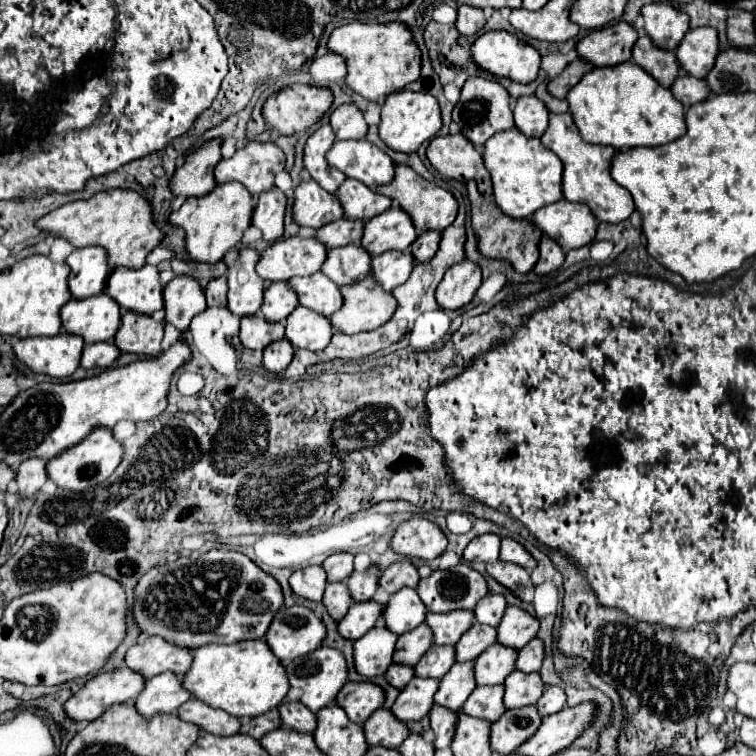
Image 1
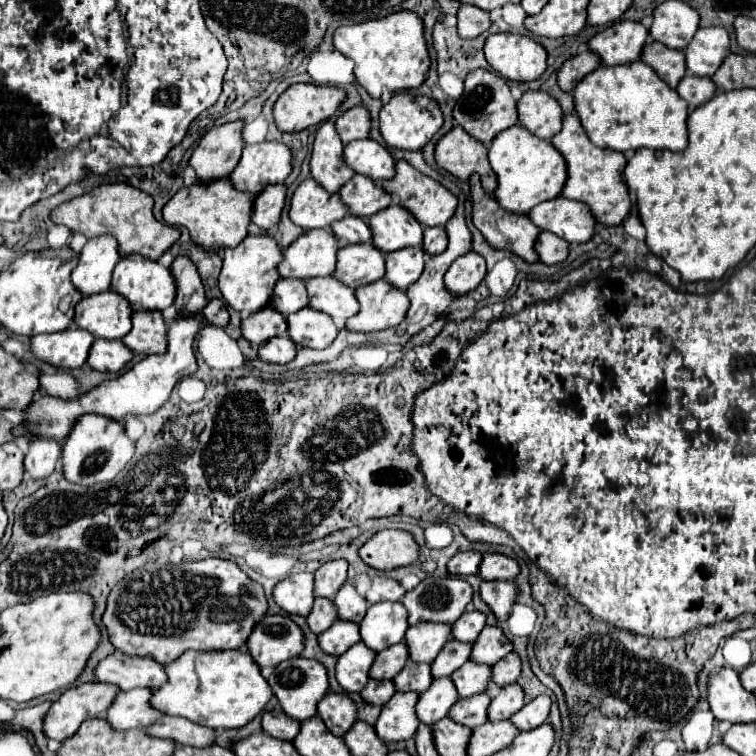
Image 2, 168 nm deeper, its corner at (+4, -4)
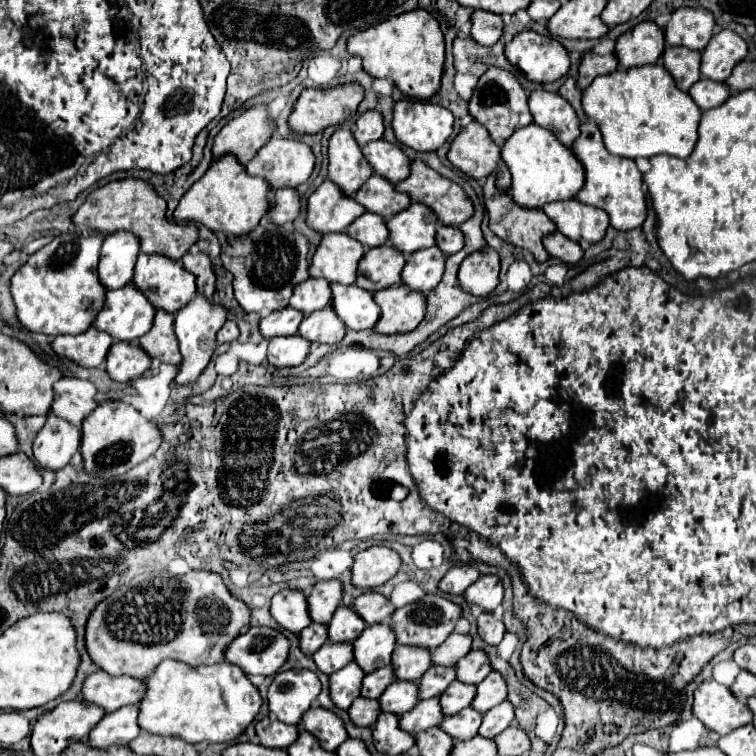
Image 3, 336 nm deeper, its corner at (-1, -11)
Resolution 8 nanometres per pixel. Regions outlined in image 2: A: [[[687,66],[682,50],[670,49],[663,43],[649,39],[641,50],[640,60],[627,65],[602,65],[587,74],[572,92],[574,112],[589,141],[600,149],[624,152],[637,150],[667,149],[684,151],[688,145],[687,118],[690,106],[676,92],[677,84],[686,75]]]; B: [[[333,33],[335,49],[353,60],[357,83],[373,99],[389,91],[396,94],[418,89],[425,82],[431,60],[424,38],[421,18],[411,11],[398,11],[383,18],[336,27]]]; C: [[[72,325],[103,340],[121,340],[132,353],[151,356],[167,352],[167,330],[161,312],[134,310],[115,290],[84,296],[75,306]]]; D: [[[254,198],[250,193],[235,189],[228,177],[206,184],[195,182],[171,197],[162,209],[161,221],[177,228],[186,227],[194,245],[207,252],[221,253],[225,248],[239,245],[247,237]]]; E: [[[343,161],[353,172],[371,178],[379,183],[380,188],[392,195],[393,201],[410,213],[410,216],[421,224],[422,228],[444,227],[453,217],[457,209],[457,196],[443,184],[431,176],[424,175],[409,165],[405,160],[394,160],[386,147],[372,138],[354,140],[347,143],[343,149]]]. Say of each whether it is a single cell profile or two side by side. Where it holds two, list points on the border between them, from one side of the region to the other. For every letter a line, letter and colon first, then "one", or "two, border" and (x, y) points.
A: two, border (639, 60), (657, 75), (675, 89)
B: one
C: two, border (134, 310), (130, 315), (131, 327), (121, 339)
D: one
E: two, border (396, 161), (392, 177), (384, 179), (379, 183)

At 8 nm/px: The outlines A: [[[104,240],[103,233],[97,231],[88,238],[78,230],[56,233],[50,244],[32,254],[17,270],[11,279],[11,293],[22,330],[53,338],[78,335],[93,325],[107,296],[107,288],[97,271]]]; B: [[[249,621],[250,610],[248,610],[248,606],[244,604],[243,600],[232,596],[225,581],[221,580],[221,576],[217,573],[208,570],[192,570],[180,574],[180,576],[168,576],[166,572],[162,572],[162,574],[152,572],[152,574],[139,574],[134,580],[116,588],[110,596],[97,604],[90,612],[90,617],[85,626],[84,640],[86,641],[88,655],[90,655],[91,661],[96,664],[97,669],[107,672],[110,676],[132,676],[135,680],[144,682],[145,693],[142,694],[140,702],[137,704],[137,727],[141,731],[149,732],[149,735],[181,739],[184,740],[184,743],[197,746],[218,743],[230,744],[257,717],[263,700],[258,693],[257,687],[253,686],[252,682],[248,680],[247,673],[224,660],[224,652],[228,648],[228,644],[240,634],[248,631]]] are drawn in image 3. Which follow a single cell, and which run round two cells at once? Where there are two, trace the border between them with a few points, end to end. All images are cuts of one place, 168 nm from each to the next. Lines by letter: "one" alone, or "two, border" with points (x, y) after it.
A: one
B: two, border (223, 660), (210, 664), (190, 665), (177, 659), (165, 658), (143, 680)

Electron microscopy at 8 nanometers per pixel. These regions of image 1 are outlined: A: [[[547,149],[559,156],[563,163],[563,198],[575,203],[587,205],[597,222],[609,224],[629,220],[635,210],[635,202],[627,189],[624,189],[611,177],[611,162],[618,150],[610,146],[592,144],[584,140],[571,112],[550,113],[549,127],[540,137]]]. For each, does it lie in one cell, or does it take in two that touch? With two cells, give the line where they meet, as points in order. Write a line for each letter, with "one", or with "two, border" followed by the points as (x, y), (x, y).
A: one

